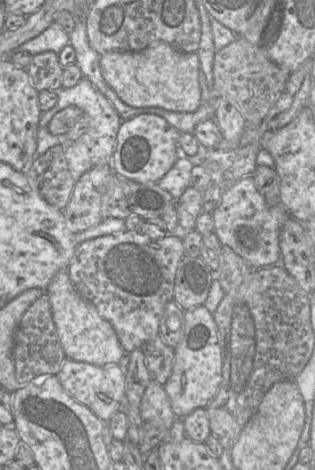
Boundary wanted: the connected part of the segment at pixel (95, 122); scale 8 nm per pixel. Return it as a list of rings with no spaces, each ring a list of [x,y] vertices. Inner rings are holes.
[[[82,77],[71,88],[61,87],[51,91],[58,93],[58,100],[52,109],[41,114],[37,134],[37,156],[45,153],[46,140],[49,136],[48,124],[52,117],[64,108],[73,105],[89,116],[88,130],[78,140],[68,142],[65,147],[65,156],[73,178],[77,181],[84,173],[96,166],[111,165],[117,134],[123,121],[112,103],[86,77]]]

